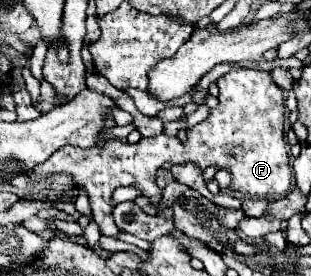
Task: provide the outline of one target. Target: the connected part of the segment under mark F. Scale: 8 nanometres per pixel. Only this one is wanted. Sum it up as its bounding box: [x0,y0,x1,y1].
[22,70,290,238]

